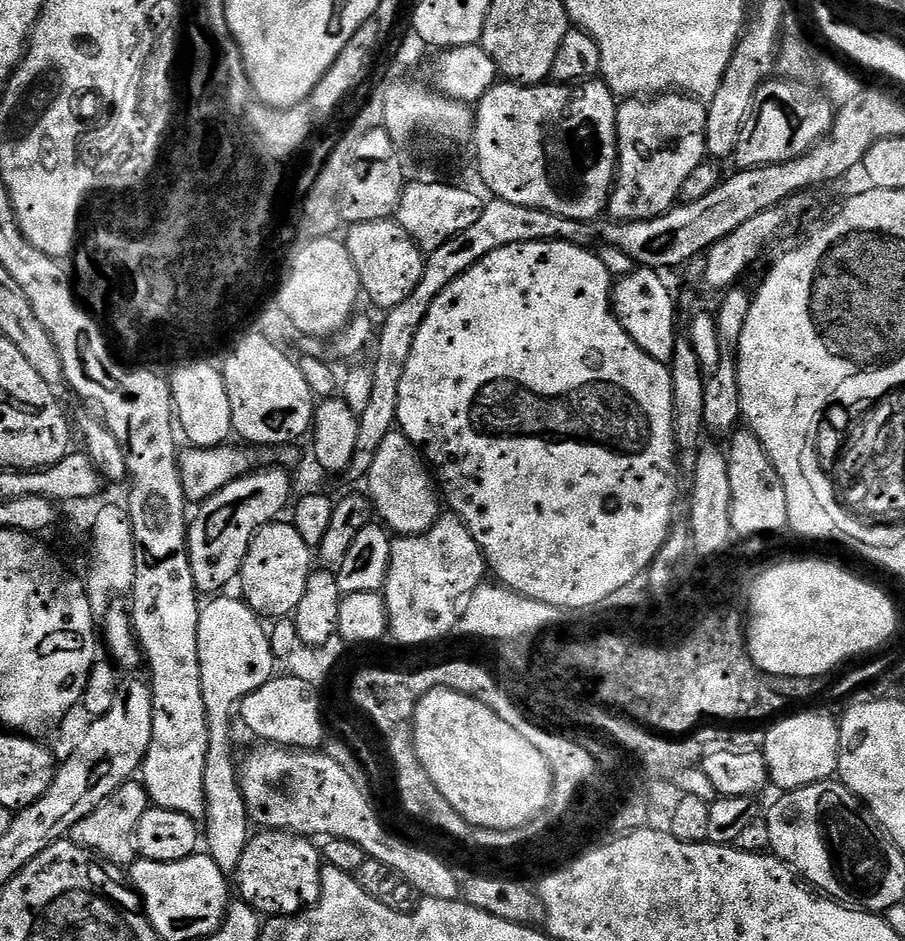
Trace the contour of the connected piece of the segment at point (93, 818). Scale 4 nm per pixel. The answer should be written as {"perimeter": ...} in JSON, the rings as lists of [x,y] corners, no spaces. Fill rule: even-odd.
{"perimeter":[[[133,778],[126,781],[102,806],[94,806],[86,818],[74,822],[70,838],[78,846],[98,854],[103,860],[109,860],[111,864],[121,866],[131,866],[138,858],[136,850],[136,831],[138,830],[138,821],[141,820],[142,814],[150,806],[148,791],[144,789],[143,783],[139,779]]]}

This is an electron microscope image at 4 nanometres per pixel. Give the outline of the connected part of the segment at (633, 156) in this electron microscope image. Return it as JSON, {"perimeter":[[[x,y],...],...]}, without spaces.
{"perimeter":[[[661,94],[655,98],[628,98],[623,101],[616,109],[616,155],[618,157],[618,171],[616,173],[616,182],[612,186],[612,197],[608,200],[606,209],[607,215],[613,221],[624,220],[625,222],[642,222],[650,218],[658,218],[666,214],[672,208],[676,207],[680,200],[680,191],[686,178],[698,170],[698,166],[705,163],[708,147],[706,146],[706,118],[708,109],[705,101],[697,100],[695,96],[686,96],[683,94]]]}

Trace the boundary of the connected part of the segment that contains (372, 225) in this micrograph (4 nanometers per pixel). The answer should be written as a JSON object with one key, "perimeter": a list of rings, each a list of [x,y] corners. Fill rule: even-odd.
{"perimeter":[[[395,218],[353,224],[347,231],[350,262],[354,262],[354,270],[358,270],[363,295],[367,299],[369,296],[380,310],[398,306],[398,302],[403,302],[413,292],[414,286],[422,282],[425,253]]]}

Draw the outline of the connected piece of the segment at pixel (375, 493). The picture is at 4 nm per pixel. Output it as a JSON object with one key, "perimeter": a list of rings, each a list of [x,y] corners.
{"perimeter":[[[399,430],[386,434],[382,446],[378,446],[378,454],[374,454],[374,466],[370,466],[366,477],[367,484],[367,495],[379,519],[393,533],[402,536],[417,536],[430,530],[436,517],[441,515],[442,504],[438,499],[438,488],[434,483],[433,473],[418,449]]]}

